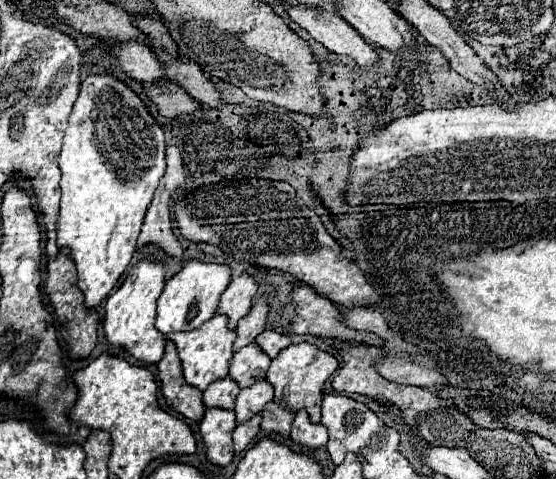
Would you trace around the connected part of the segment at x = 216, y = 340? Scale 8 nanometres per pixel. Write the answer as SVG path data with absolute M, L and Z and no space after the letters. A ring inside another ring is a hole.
M215 314L209 322L205 322L203 326L199 326L197 330L191 332L171 332L167 338L175 342L181 364L183 364L183 374L187 384L205 390L213 380L225 378L227 376L227 368L229 368L229 360L233 358L233 342L235 342L237 332L229 330L227 326L227 318L225 314Z

